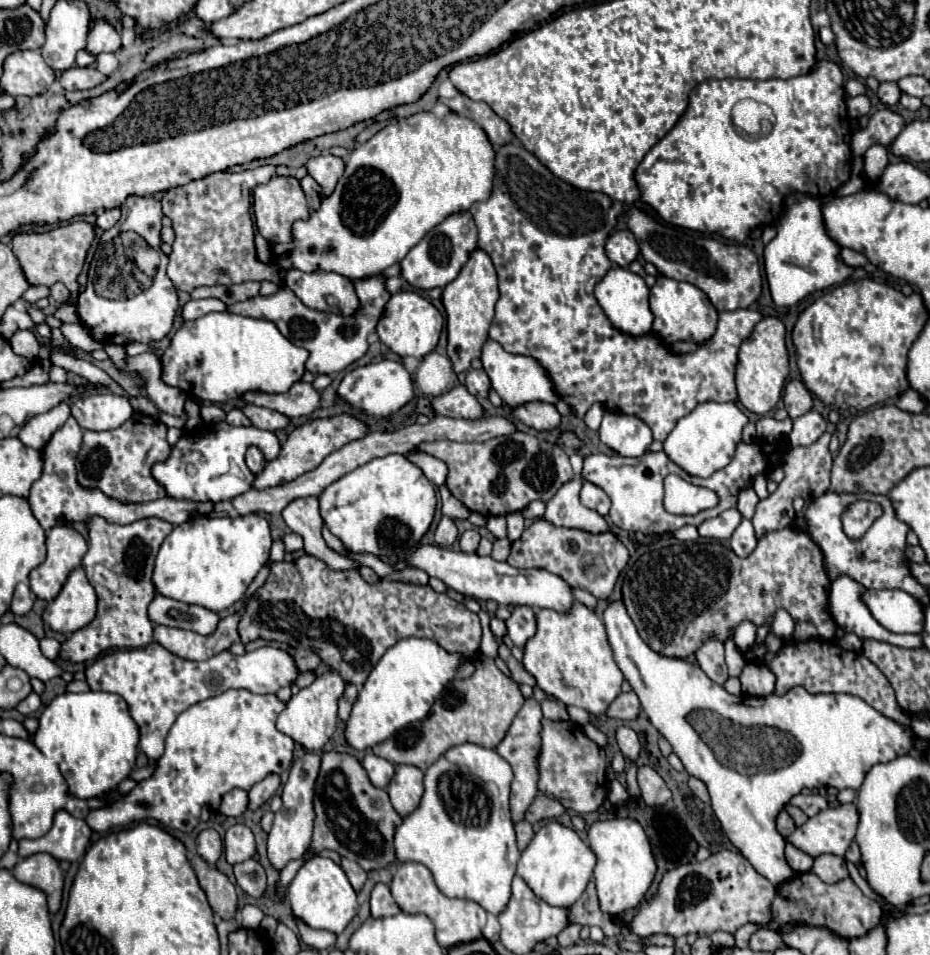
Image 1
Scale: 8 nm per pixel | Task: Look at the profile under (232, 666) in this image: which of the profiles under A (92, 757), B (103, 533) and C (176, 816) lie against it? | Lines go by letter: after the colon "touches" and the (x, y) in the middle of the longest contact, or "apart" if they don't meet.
A: touches (127, 709)
B: touches (136, 647)
C: touches (203, 700)

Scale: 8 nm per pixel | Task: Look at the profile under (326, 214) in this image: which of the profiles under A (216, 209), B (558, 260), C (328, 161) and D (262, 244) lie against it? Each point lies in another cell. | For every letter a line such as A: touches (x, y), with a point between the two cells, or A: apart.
A: touches (276, 266)
B: touches (491, 180)
C: touches (338, 181)
D: touches (270, 253)

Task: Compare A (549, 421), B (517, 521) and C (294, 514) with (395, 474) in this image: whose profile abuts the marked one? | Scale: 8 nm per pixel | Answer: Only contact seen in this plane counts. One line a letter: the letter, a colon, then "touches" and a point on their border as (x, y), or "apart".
A: apart
B: apart
C: touches (319, 511)

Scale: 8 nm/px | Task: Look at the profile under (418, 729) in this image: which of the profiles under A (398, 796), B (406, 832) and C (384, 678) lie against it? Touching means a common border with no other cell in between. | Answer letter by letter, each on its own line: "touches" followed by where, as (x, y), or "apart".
A: touches (411, 764)
B: touches (433, 762)
C: touches (417, 720)

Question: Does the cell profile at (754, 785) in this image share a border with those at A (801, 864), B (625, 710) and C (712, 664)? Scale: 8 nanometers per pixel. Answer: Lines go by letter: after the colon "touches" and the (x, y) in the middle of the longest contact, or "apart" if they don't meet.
A: touches (786, 860)
B: touches (638, 700)
C: touches (708, 676)

